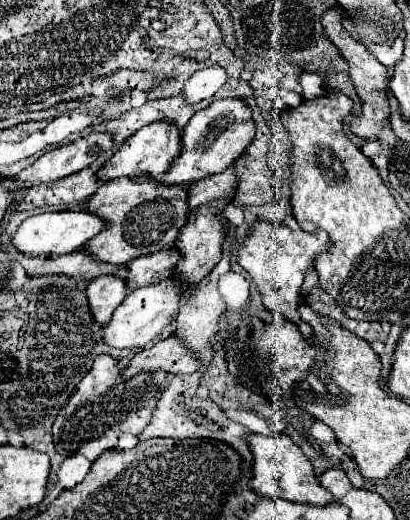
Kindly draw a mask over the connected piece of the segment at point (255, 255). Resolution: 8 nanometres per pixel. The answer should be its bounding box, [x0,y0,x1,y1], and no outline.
[237,219,329,339]

